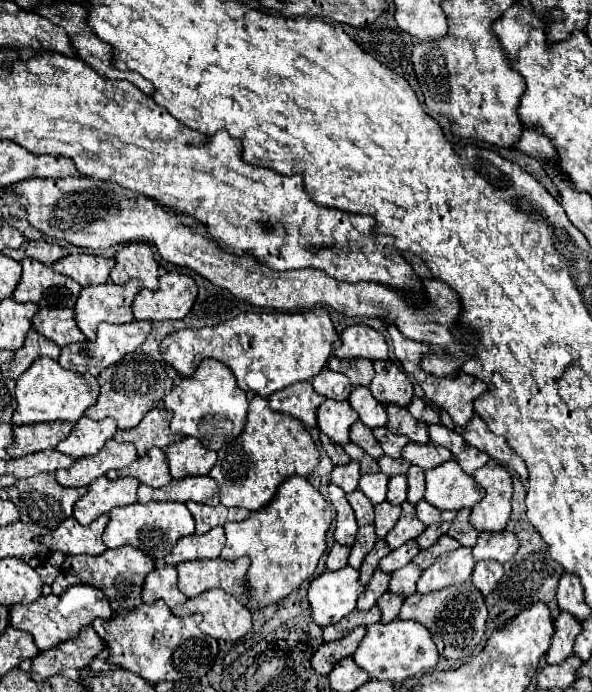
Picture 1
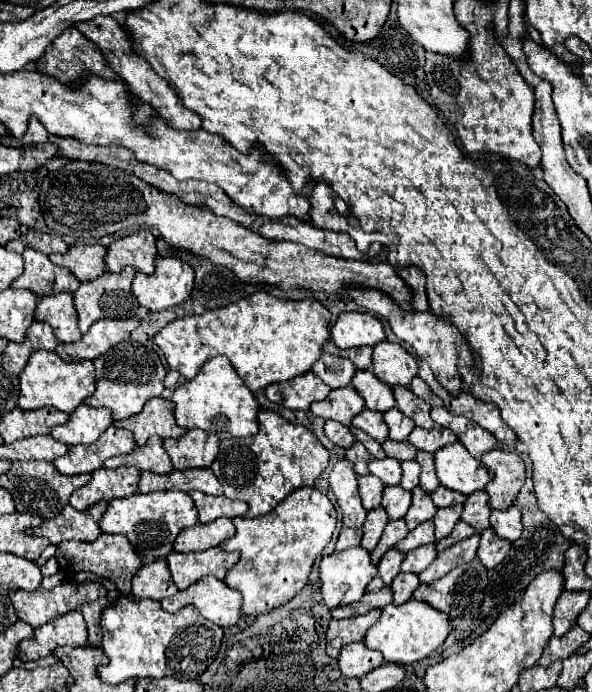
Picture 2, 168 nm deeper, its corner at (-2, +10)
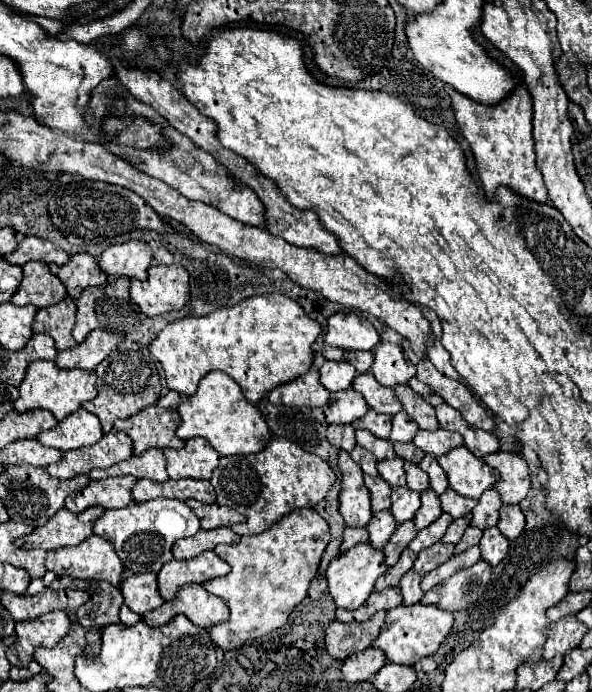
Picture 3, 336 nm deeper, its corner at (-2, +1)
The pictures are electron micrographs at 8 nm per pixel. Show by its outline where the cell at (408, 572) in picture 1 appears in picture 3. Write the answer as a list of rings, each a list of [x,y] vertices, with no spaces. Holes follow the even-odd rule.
[[[441,541],[431,545],[431,547],[427,547],[427,549],[423,549],[415,559],[413,571],[425,575],[425,573],[437,569],[439,565],[443,565],[453,555],[453,549],[455,549],[453,545],[447,545],[447,543],[441,543]]]

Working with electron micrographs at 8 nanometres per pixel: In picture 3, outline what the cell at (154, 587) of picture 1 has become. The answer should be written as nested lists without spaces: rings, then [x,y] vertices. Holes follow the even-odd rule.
[[[155,573],[127,577],[121,583],[121,593],[125,597],[125,605],[139,615],[163,605],[163,599],[157,591],[157,575]]]

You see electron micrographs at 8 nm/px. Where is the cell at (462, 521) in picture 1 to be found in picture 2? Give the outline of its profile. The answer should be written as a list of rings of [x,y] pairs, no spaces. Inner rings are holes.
[[[479,490],[467,496],[465,504],[463,504],[463,512],[461,512],[461,522],[473,524],[475,532],[481,534],[483,530],[489,528],[489,506],[487,506],[487,492]]]

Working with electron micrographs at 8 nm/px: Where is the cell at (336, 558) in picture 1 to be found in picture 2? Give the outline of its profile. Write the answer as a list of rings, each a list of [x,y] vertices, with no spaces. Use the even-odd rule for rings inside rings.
[[[343,526],[341,532],[339,532],[335,550],[345,550],[345,548],[351,548],[351,546],[357,546],[359,542],[361,542],[361,528],[353,530],[353,528],[345,528]]]

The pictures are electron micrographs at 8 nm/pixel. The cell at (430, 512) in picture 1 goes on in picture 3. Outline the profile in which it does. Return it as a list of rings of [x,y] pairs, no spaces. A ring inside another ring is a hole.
[[[447,489],[441,495],[441,507],[445,513],[451,513],[455,519],[463,517],[465,513],[469,513],[475,507],[477,499],[469,499],[469,497],[459,497],[459,493],[455,493],[453,489]]]

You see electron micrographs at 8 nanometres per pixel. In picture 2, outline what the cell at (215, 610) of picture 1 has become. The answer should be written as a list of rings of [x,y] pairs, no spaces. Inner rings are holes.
[[[205,576],[197,584],[191,584],[187,590],[181,590],[161,602],[167,612],[177,612],[187,604],[193,604],[203,618],[221,628],[235,626],[243,616],[243,596],[239,596],[239,592],[233,588],[227,588],[227,584],[215,576]]]

